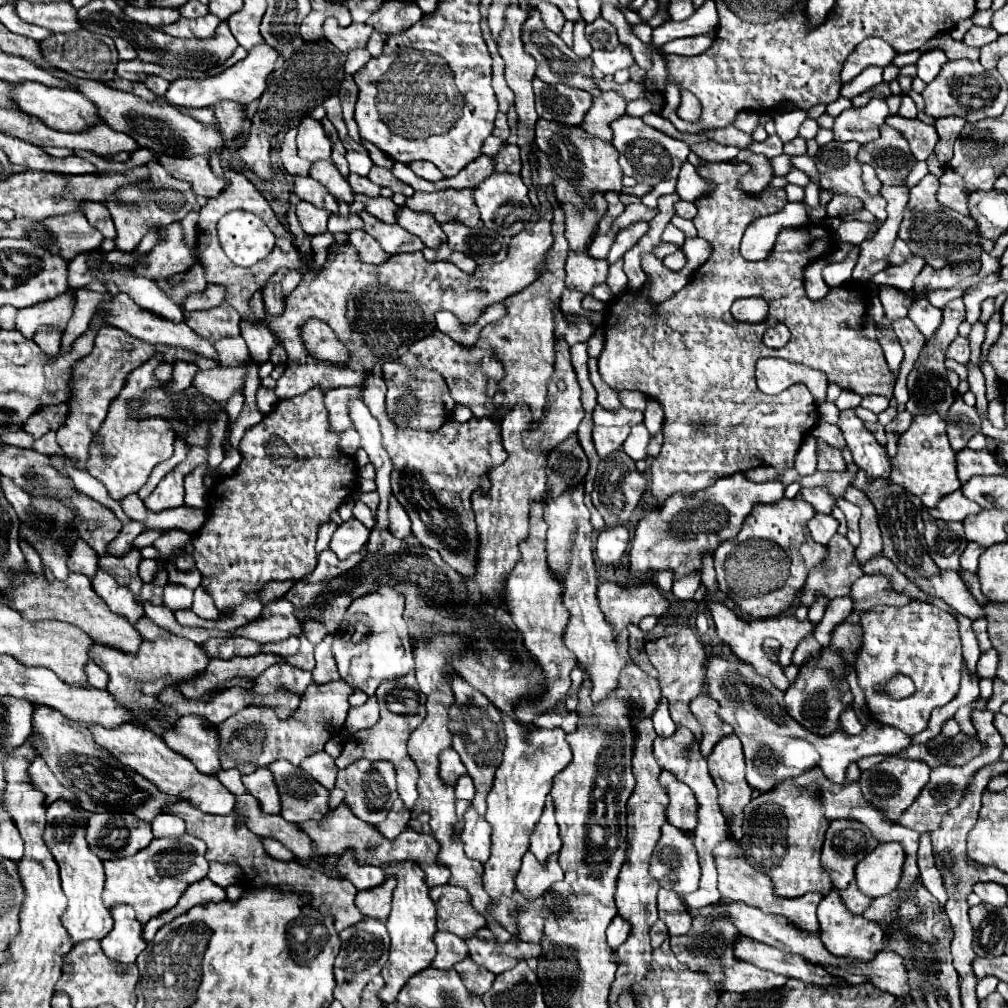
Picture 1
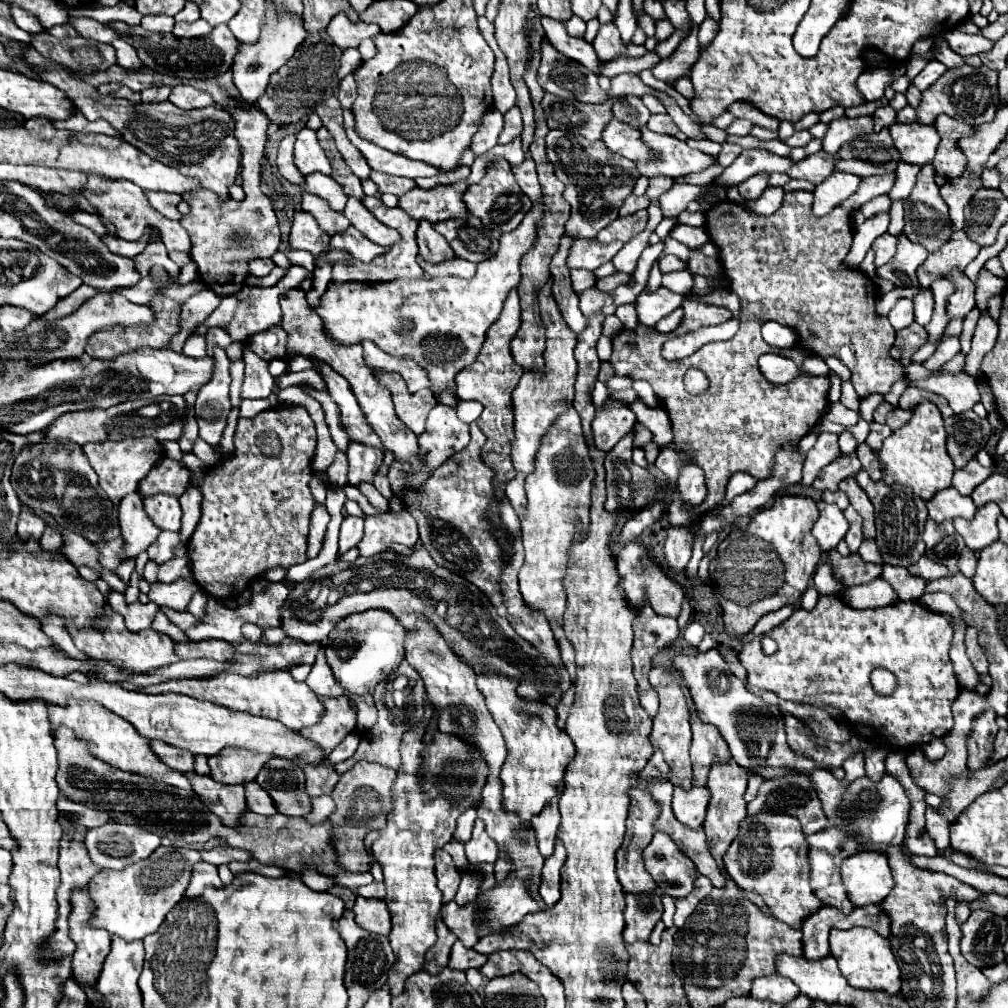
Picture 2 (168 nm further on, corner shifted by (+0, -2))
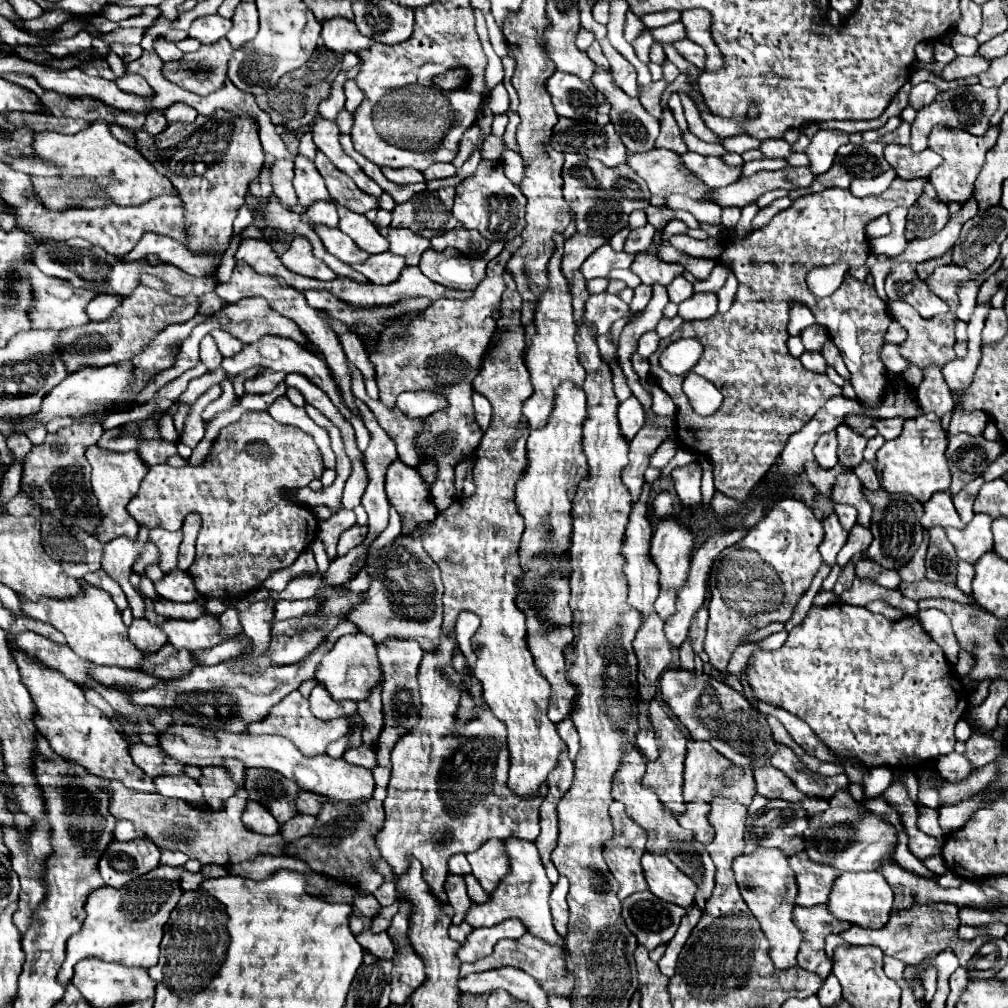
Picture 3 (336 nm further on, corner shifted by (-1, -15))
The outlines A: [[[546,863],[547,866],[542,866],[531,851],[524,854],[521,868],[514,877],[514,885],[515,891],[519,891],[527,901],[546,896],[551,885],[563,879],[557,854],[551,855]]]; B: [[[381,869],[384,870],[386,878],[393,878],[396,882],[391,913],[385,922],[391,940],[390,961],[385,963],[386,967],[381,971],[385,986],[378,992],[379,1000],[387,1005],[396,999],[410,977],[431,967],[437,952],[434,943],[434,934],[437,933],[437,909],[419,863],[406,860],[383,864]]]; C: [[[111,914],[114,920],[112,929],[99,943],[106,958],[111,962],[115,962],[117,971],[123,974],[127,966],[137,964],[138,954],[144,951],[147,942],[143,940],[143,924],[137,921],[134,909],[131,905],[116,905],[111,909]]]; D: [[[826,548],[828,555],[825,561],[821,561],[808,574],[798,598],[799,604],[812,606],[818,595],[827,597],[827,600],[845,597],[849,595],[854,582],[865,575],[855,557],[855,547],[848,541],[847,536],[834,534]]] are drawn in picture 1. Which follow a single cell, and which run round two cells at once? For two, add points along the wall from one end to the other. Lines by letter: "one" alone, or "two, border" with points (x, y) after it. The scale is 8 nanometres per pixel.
A: one
B: one
C: one
D: one

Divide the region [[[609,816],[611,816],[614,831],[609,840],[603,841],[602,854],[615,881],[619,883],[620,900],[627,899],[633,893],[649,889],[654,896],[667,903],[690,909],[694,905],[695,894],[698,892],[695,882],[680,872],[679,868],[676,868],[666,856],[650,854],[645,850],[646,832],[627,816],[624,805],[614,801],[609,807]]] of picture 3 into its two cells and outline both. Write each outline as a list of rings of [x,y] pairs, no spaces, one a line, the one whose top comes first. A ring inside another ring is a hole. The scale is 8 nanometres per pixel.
[[[614,801],[609,807],[609,816],[611,816],[614,831],[609,840],[603,841],[602,854],[615,881],[619,883],[618,897],[620,900],[624,900],[632,896],[633,893],[648,889],[641,866],[641,857],[646,851],[647,835],[643,828],[640,828],[635,821],[627,816],[624,805],[618,801]]]
[[[645,851],[641,866],[648,889],[654,896],[682,908],[690,909],[694,905],[698,892],[695,882],[680,872],[666,856]]]

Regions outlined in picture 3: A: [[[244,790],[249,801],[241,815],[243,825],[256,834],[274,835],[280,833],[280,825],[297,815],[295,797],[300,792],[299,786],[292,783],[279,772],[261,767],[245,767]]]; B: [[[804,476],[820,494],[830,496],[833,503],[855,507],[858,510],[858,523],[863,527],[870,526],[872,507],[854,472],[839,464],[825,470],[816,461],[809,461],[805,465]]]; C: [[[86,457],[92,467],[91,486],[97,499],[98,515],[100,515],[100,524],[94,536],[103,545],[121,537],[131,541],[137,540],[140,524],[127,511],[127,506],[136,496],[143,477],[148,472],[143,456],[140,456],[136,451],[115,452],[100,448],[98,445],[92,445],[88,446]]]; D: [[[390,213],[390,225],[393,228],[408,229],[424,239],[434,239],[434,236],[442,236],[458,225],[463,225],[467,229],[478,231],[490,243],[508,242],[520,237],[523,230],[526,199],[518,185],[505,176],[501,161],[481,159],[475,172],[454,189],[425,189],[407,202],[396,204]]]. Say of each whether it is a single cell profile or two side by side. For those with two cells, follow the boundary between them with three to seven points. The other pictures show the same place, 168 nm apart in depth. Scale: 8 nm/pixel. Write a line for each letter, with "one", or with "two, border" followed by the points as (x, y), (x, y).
A: two, border (249, 800), (258, 801), (279, 825)
B: two, border (849, 470), (840, 472), (835, 477), (829, 491), (830, 495)
C: one
D: two, border (454, 188), (451, 213), (460, 224)

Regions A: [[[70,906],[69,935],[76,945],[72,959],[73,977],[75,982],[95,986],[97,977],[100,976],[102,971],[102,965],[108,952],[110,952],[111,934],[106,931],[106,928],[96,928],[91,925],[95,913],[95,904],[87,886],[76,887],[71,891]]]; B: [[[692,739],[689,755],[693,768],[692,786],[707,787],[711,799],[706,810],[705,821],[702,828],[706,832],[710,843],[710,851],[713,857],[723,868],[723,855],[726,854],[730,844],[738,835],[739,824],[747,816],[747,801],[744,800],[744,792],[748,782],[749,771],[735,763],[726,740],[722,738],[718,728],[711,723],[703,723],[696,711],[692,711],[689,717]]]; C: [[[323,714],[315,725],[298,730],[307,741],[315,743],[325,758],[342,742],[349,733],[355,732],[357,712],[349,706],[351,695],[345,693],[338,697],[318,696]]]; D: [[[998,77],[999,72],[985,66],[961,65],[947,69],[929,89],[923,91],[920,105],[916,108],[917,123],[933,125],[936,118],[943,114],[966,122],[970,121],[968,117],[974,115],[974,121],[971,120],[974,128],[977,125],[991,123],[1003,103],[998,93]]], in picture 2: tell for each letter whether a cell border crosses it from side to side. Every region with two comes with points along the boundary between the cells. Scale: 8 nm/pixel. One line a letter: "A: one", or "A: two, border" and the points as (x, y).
A: one
B: two, border (731, 758), (726, 761), (715, 761), (710, 766), (705, 786)
C: one
D: one

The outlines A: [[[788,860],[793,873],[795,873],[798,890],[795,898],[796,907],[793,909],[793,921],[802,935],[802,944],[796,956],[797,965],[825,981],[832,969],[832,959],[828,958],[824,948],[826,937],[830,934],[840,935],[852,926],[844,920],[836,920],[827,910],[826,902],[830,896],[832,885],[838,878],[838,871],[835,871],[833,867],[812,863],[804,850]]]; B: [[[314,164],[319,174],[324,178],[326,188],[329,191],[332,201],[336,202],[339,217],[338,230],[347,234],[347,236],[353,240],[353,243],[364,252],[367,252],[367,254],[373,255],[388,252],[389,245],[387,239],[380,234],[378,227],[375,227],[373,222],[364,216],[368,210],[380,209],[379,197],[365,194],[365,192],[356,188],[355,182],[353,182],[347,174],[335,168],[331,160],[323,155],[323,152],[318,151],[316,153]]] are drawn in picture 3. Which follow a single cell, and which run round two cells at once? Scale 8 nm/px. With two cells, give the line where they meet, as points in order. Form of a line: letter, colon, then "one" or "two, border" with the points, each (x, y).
A: two, border (825, 904), (810, 905), (796, 906)
B: two, border (336, 203), (340, 203), (348, 209), (363, 214)

